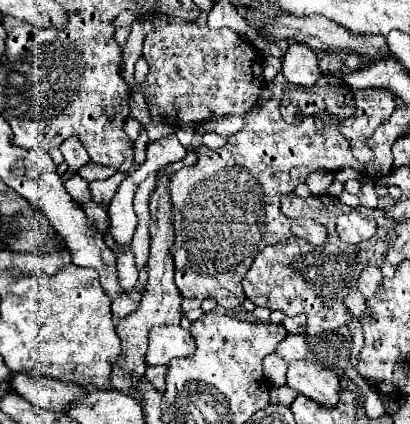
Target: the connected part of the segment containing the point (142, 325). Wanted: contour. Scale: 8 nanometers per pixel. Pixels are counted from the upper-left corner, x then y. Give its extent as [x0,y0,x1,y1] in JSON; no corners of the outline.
[111,174,183,402]

